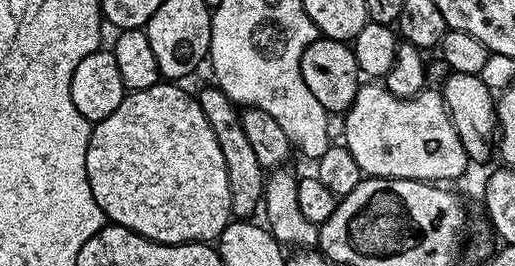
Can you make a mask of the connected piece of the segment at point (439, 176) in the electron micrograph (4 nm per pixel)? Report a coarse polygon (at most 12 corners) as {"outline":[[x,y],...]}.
{"outline":[[366,82],[344,143],[367,177],[450,182],[468,167],[441,91]]}

